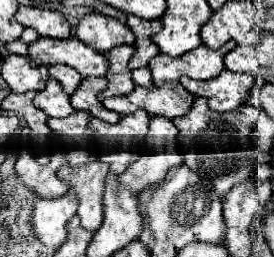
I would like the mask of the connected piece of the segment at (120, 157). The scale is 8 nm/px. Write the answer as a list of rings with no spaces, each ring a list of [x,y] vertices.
[[[114,151],[114,153],[108,153],[108,155],[100,155],[98,159],[102,159],[104,163],[110,165],[110,173],[116,173],[120,175],[122,171],[126,171],[126,167],[130,167],[130,163],[138,161],[138,153],[132,153],[132,151]]]

